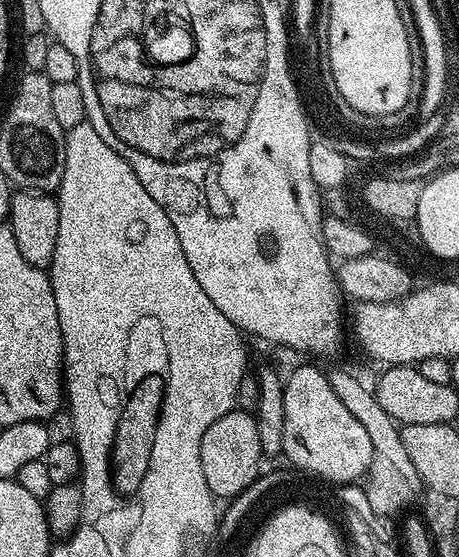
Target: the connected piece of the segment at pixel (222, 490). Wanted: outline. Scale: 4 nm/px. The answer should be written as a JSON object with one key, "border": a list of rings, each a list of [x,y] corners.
{"border":[[[233,410],[226,413],[206,434],[202,434],[202,474],[206,474],[206,486],[210,486],[217,498],[240,496],[261,475],[260,460],[264,456],[262,442],[258,438],[258,422],[251,412]]]}

